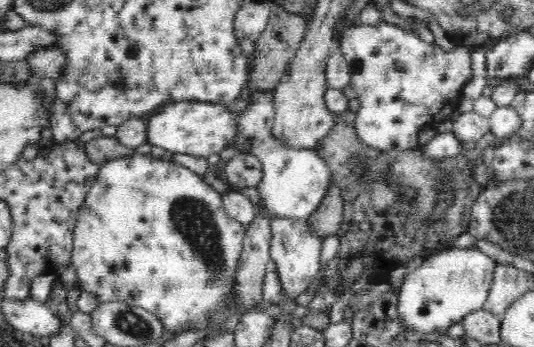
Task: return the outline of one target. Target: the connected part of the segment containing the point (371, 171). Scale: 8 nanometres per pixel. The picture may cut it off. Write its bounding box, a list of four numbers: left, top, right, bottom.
[314,109,487,297]

